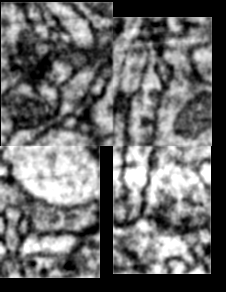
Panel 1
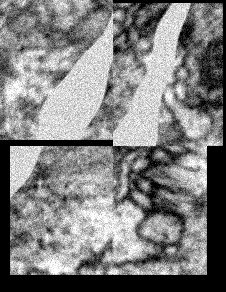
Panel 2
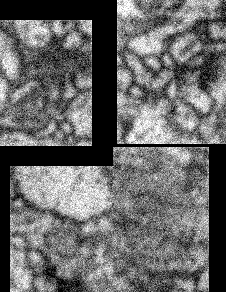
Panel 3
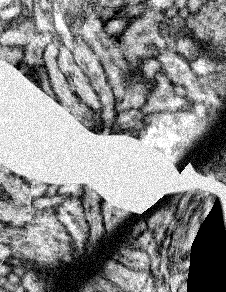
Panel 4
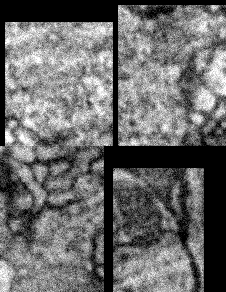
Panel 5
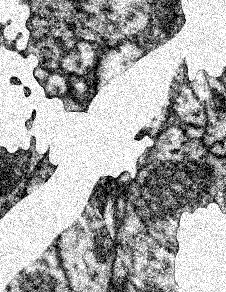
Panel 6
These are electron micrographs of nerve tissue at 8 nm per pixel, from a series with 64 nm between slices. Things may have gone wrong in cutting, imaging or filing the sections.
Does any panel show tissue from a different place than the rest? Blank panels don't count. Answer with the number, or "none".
6

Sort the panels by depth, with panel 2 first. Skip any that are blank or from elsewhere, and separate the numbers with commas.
2, 5, 3, 1, 4

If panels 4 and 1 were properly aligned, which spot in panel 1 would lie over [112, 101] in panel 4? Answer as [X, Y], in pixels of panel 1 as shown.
[120, 130]

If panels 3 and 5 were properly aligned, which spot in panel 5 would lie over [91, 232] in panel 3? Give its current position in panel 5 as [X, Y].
[143, 32]

